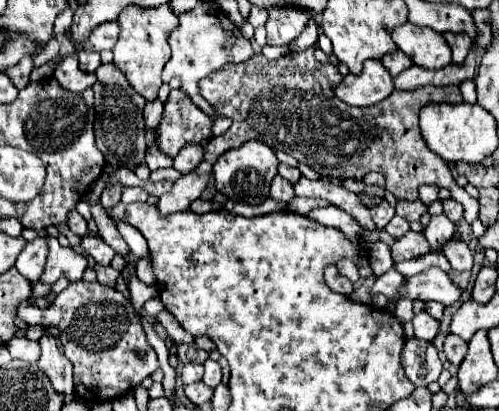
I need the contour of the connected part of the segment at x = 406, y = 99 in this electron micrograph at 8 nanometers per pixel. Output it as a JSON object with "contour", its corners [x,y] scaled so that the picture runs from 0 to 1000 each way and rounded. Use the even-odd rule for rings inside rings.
{"contour":[[[627,117],[579,127],[547,151],[519,131],[487,156],[455,156],[455,165],[423,175],[423,185],[399,200],[403,234],[459,282],[467,307],[451,326],[423,336],[411,375],[427,375],[431,399],[443,370],[519,336],[531,350],[547,350],[547,365],[583,375],[655,433],[723,438],[739,418],[760,418],[776,438],[776,462],[796,487],[832,491],[844,448],[900,457],[904,477],[932,501],[932,535],[940,545],[952,540],[960,530],[960,491],[912,448],[896,394],[856,360],[840,321],[840,268],[860,248],[928,248],[920,209],[788,219],[784,234],[760,253],[711,263],[687,253],[667,229],[683,190],[675,161],[631,146]]]}

